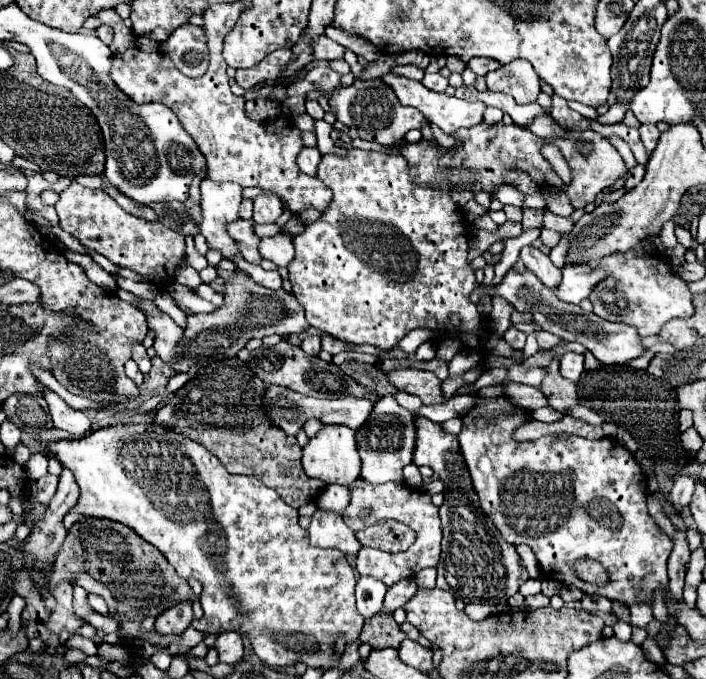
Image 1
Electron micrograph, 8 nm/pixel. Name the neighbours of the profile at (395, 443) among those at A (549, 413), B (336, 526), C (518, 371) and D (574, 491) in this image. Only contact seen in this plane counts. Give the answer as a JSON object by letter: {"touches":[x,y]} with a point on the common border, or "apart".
{"A":"apart","B":"apart","C":"apart","D":"apart"}

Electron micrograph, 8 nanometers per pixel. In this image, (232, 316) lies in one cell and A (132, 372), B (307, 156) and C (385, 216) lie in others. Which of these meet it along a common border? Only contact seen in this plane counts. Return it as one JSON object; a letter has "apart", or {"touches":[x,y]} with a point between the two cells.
{"A":"apart","B":"apart","C":{"touches":[302,308]}}

